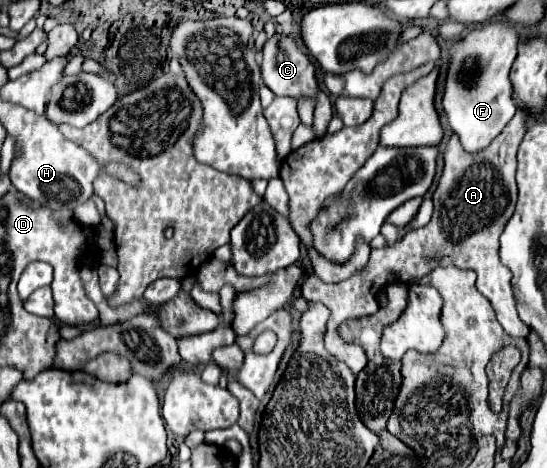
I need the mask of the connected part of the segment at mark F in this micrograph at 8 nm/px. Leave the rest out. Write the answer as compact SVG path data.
M495 21L473 29L463 39L447 47L449 65L441 111L445 113L451 129L459 135L465 151L475 153L487 147L515 115L517 107L511 97L513 87L509 81L509 71L517 57L517 43L517 29L503 21Z

